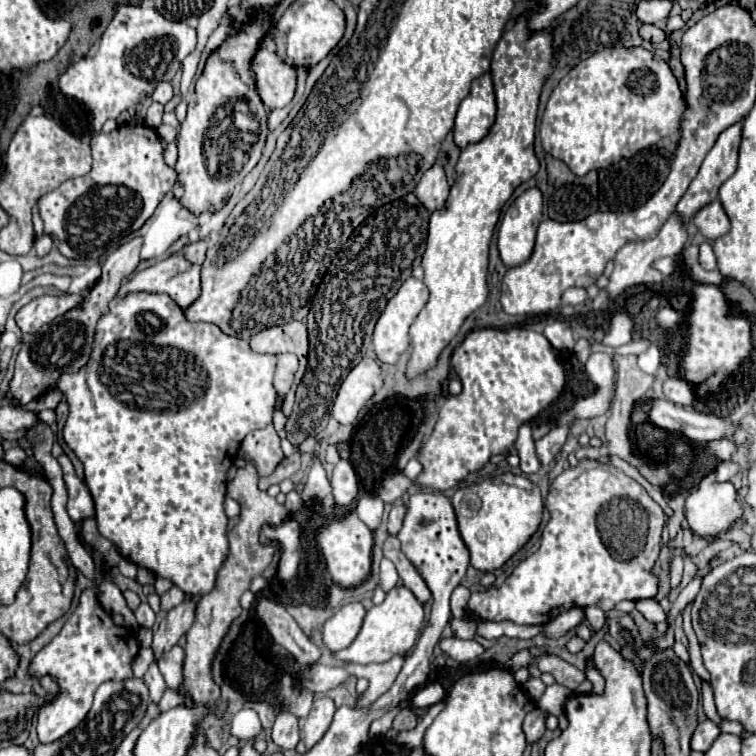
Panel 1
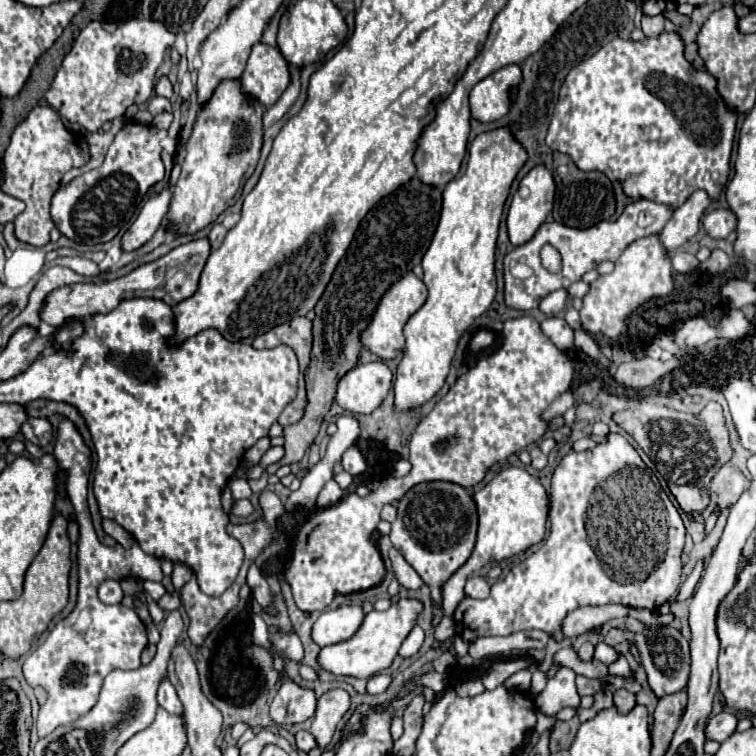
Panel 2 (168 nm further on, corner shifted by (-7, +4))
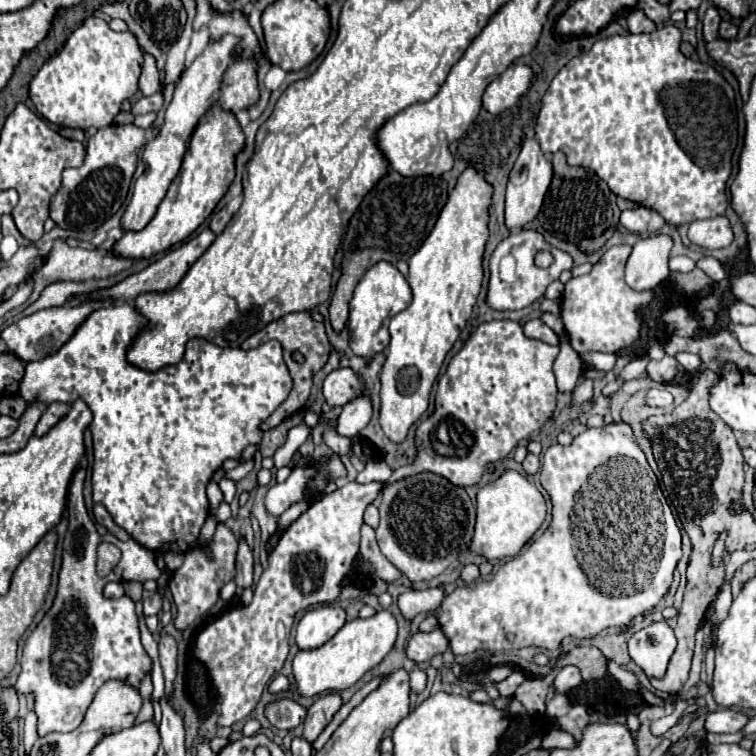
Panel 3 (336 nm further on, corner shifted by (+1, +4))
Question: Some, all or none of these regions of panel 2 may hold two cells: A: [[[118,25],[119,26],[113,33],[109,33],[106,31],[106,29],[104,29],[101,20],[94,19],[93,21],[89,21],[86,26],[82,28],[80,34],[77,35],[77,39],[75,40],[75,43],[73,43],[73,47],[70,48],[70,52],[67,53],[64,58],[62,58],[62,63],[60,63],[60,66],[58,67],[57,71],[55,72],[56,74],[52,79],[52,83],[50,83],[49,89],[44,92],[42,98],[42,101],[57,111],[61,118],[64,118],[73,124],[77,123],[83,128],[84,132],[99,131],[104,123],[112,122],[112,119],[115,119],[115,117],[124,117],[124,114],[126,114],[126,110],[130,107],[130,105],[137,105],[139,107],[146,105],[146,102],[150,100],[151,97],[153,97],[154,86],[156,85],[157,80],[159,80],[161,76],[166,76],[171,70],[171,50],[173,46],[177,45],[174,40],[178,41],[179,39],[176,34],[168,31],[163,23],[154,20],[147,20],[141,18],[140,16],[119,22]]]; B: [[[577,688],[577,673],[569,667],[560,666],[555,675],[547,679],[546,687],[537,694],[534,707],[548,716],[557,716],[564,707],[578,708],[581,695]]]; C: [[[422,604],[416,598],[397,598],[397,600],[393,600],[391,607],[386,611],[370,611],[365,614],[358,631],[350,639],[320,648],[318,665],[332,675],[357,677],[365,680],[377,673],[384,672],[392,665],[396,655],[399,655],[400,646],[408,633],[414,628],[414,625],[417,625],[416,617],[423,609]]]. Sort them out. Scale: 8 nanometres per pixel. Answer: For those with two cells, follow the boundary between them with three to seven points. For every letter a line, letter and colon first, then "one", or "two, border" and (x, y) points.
A: one
B: one
C: one

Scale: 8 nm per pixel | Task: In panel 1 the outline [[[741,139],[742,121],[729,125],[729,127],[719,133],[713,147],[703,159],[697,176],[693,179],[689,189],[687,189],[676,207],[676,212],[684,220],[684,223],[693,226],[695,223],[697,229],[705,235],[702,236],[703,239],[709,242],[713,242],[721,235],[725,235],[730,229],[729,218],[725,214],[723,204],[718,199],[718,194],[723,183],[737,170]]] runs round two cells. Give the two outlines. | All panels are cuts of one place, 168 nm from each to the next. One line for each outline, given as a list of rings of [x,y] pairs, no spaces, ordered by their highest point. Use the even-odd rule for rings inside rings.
[[[737,121],[733,125],[729,125],[726,129],[723,129],[717,139],[707,153],[705,159],[701,163],[701,168],[697,172],[697,176],[691,182],[689,189],[683,195],[683,198],[680,199],[676,207],[676,212],[681,216],[681,219],[684,220],[684,223],[691,225],[692,216],[711,203],[711,201],[718,199],[718,194],[720,187],[723,186],[723,183],[735,173],[738,166],[739,158],[739,149],[742,139],[742,121]]]
[[[715,199],[699,209],[695,215],[692,216],[691,225],[697,225],[697,229],[703,233],[703,239],[713,242],[721,235],[729,232],[730,222],[723,204],[719,199]]]

